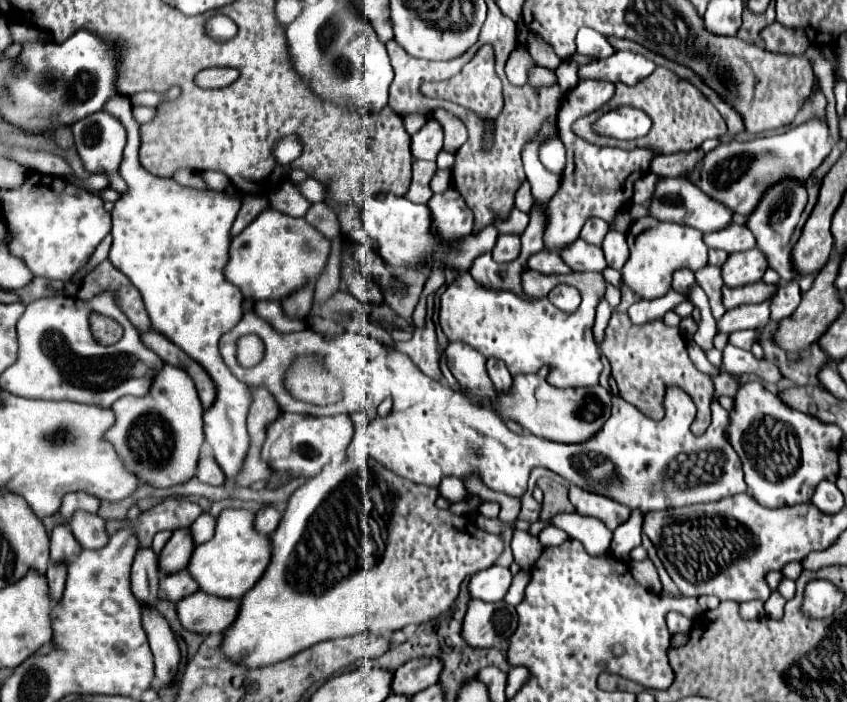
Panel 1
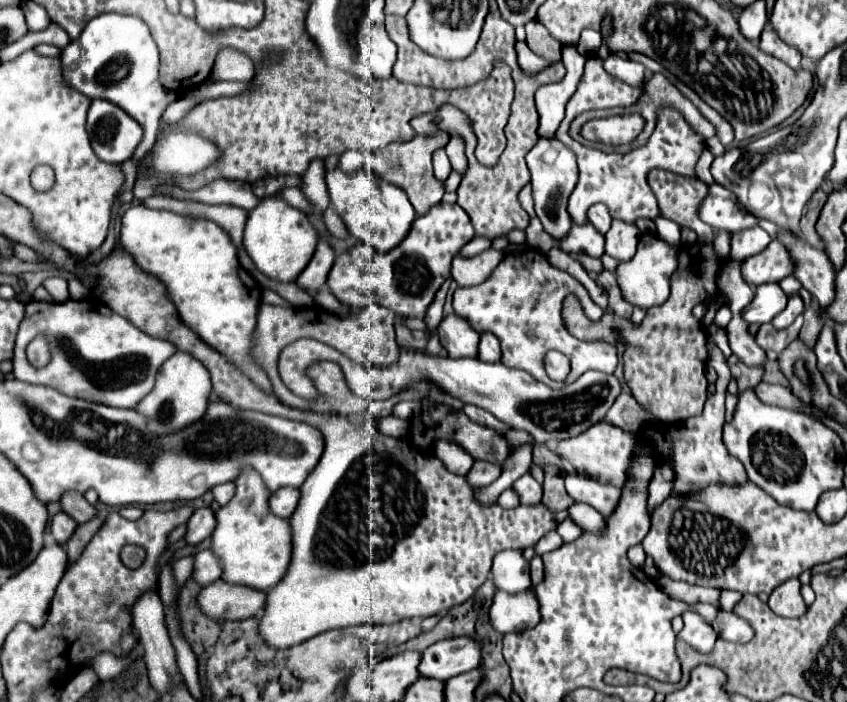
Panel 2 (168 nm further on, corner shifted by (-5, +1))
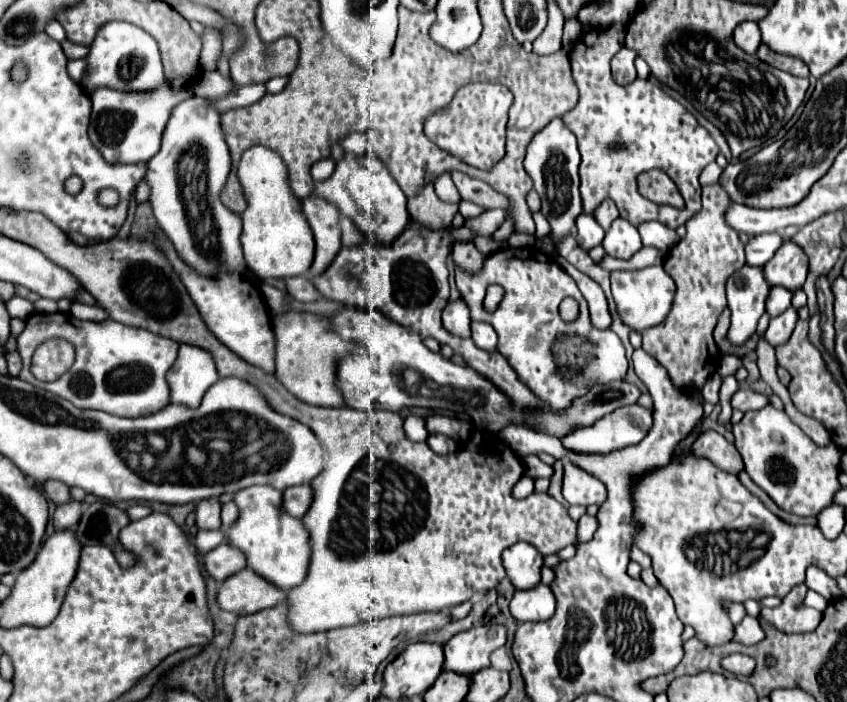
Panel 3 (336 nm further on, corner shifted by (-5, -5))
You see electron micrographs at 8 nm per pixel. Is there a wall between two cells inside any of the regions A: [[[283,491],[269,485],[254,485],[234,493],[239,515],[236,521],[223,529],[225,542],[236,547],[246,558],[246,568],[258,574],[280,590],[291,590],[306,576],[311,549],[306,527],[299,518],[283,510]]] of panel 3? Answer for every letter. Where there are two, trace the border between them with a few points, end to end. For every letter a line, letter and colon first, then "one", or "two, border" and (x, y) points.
A: one

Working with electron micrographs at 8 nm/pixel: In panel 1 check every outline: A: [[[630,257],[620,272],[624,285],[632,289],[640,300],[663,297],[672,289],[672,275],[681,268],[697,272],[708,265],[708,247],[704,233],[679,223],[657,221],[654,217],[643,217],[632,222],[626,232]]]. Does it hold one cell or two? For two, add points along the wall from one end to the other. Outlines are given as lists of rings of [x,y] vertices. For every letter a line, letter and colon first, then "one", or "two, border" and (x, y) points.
A: one

